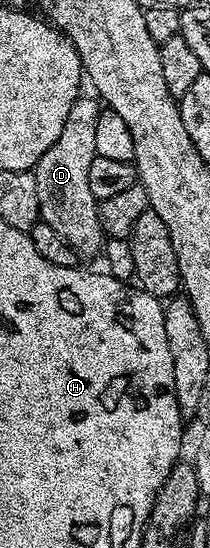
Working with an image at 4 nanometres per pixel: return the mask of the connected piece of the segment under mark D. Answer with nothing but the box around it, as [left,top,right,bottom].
[32,95,103,257]

